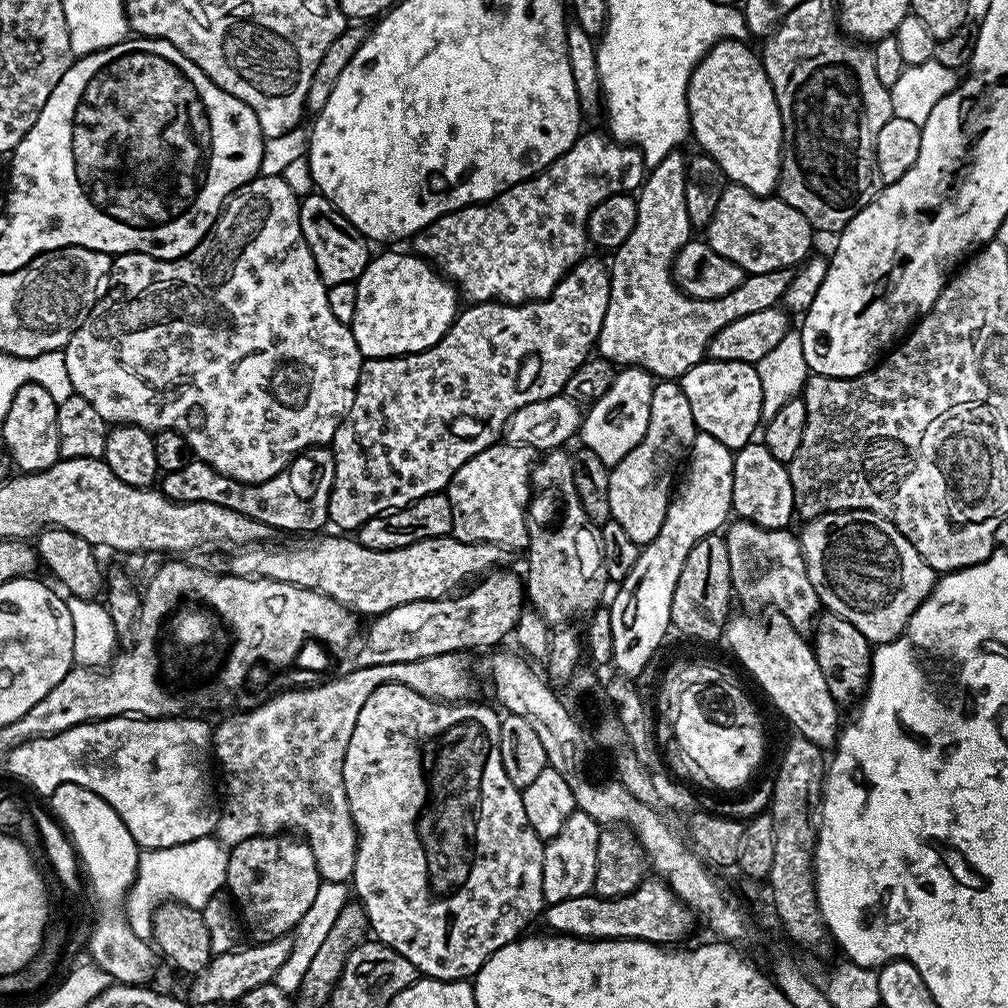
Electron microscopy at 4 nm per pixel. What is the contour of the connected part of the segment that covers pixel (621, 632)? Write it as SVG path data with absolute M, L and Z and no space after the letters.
M697 431L692 448L686 457L683 469L684 481L679 481L678 491L666 510L666 522L662 522L662 530L658 530L658 538L654 542L643 545L640 557L633 569L619 581L616 597L610 601L612 613L610 626L614 626L614 654L611 667L617 668L624 678L636 678L640 671L652 660L652 655L660 648L664 635L672 628L672 603L674 602L674 586L678 586L678 574L682 574L682 566L686 562L686 554L694 550L694 546L702 538L719 533L729 523L732 511L732 487L734 486L734 466L732 465L733 449L728 448L714 434Z

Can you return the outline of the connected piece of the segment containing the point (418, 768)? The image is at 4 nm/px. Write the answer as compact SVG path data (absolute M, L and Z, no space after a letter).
M383 684L366 698L358 722L354 722L354 734L350 734L350 746L346 746L346 758L342 762L342 782L346 786L346 798L350 802L350 814L356 824L356 861L350 881L356 887L355 896L364 905L368 915L371 935L380 943L398 950L416 967L417 973L433 980L468 980L475 977L480 967L502 946L517 939L532 919L543 913L546 905L542 894L542 858L545 841L540 839L526 818L526 806L522 806L521 789L506 778L506 766L502 766L500 749L501 713L495 707L473 702L445 702L432 700L401 684Z

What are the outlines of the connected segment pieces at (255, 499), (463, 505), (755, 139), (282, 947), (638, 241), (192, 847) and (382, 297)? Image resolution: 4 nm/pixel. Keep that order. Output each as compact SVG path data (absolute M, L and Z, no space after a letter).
M317 446L307 448L289 462L285 471L274 474L261 484L244 484L240 480L230 478L218 470L214 470L206 462L193 458L182 470L165 472L159 477L158 488L166 498L182 502L214 502L214 506L226 506L226 510L238 510L238 514L246 514L246 518L254 518L258 522L266 522L273 530L280 528L284 532L300 532L296 534L316 534L323 524L329 523L328 507L330 506L330 490L334 486L334 454L331 447Z
M493 442L486 450L474 454L454 474L449 482L446 495L450 498L450 510L454 510L452 537L467 544L487 542L501 544L504 548L516 548L528 542L528 502L532 498L532 470L538 460L537 449L529 444Z
M719 40L698 62L698 66L693 70L692 77L688 83L688 113L690 114L690 122L692 123L690 136L693 141L696 139L697 142L704 147L701 149L703 149L707 156L714 158L714 162L718 162L718 166L722 166L722 170L728 176L731 183L740 184L746 190L750 190L759 196L771 196L777 191L780 182L780 159L782 158L782 150L784 149L782 114L778 110L778 102L772 89L772 83L764 69L764 61L757 53L755 56L755 54L747 48L748 46L749 45L743 40Z
M291 935L280 936L265 944L249 943L249 948L237 946L231 952L217 952L211 962L191 977L192 1000L196 1004L228 1004L241 1000L254 986L273 983L284 963L292 956Z
M677 150L662 158L662 162L645 175L638 189L638 222L634 222L630 238L611 253L610 302L595 346L599 359L610 360L617 366L642 367L660 380L676 380L705 359L710 338L724 326L730 326L734 318L746 318L746 314L777 307L793 277L786 268L766 274L748 274L738 290L730 290L730 294L713 300L688 296L677 286L671 267L667 263L660 264L660 224L664 228L674 227L676 212L678 216L686 210L688 165L682 153Z
M212 836L169 848L143 849L138 858L136 883L130 892L130 902L123 907L134 934L143 940L151 937L152 916L165 902L203 910L210 898L221 895L228 882L228 853L229 849Z
M408 250L373 255L355 285L358 306L354 306L354 318L350 327L354 342L358 342L361 357L370 360L381 360L387 356L409 356L411 352L421 352L434 346L444 337L446 330L450 330L458 315L456 285L451 280L444 279L424 257Z

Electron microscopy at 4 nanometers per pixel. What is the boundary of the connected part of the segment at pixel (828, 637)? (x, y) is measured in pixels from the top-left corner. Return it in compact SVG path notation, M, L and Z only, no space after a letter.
M824 610L817 615L814 621L816 628L816 640L814 639L814 651L816 661L829 687L830 696L837 705L853 704L861 699L867 691L869 674L871 672L873 645L864 637L858 626L850 626L846 618L835 616L833 612Z

